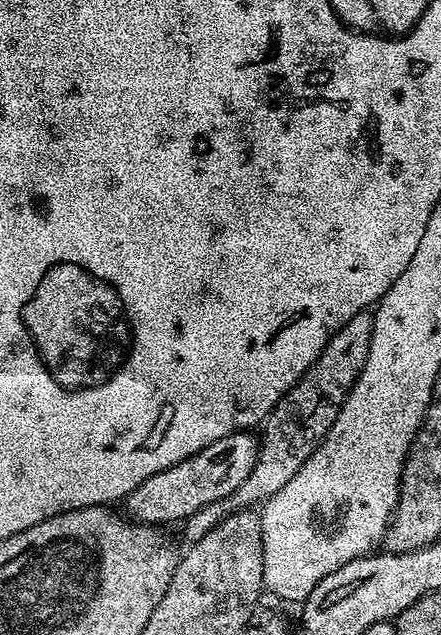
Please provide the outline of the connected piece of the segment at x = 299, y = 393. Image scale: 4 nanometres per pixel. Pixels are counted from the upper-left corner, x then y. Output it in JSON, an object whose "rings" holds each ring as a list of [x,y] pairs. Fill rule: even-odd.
{"rings":[[[364,310],[356,313],[352,321],[345,323],[335,335],[330,336],[320,357],[316,357],[316,361],[302,374],[300,381],[296,381],[296,385],[292,385],[292,389],[284,393],[282,400],[274,406],[266,419],[261,428],[263,431],[262,435],[260,434],[256,465],[252,473],[248,473],[244,485],[240,485],[236,493],[220,501],[212,501],[212,505],[204,505],[204,509],[192,513],[190,518],[185,520],[187,544],[192,545],[200,541],[204,533],[216,529],[216,525],[220,525],[225,515],[257,508],[267,499],[271,499],[284,485],[288,485],[292,477],[296,477],[304,461],[308,461],[308,457],[312,457],[315,449],[325,441],[328,429],[332,429],[352,385],[360,377],[364,361],[368,361],[373,328],[374,316],[369,310]]]}

